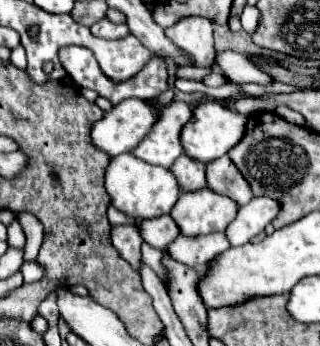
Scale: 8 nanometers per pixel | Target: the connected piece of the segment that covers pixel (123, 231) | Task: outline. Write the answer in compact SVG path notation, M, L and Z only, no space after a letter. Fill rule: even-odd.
M116 226L112 228L112 244L118 250L118 254L134 266L136 272L142 268L142 252L140 252L140 232L136 226Z

